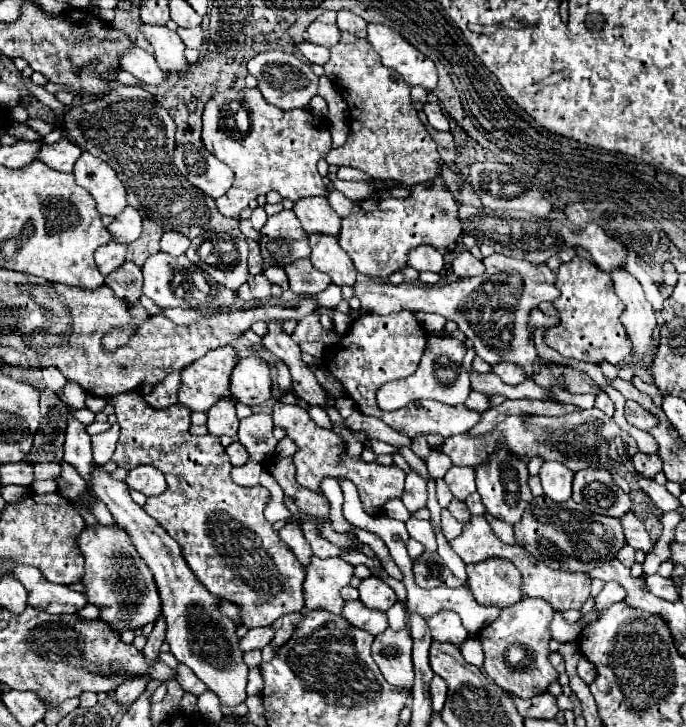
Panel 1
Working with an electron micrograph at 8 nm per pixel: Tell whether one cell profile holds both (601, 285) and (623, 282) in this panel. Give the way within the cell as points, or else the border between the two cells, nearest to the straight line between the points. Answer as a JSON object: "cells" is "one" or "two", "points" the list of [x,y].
{"cells":"two","points":[[611,274],[615,293],[625,304],[625,310],[621,313],[620,320],[632,343],[632,356]]}

